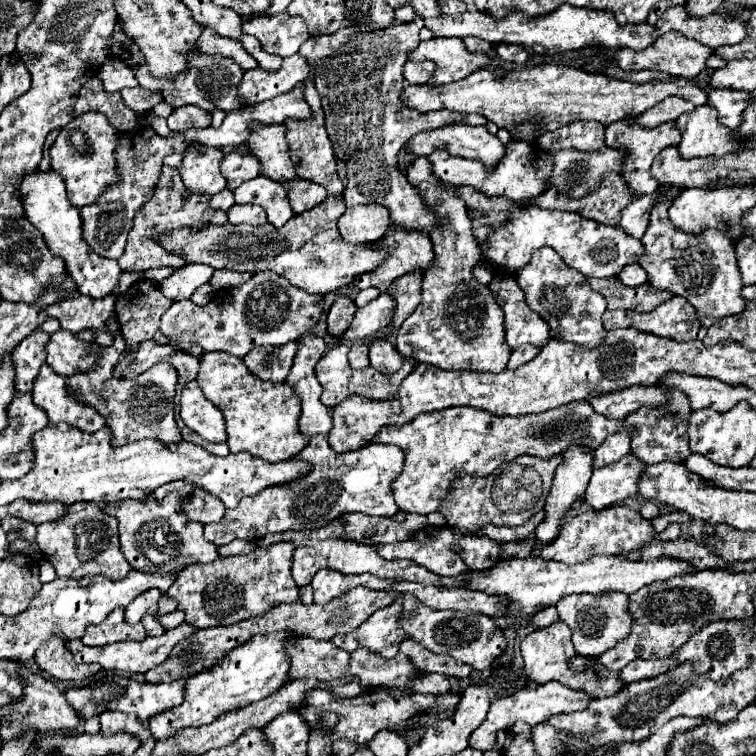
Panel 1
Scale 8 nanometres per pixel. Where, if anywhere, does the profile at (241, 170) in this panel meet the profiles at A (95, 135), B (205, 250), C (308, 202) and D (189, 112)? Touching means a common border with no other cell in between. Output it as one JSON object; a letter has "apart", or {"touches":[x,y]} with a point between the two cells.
{"A":"apart","B":"apart","C":"apart","D":"apart"}

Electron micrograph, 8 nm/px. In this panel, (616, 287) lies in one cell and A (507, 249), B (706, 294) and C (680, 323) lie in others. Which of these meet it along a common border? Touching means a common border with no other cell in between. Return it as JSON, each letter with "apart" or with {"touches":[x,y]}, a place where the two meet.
{"A":{"touches":[602,277]},"B":{"touches":[660,288]},"C":{"touches":[639,311]}}

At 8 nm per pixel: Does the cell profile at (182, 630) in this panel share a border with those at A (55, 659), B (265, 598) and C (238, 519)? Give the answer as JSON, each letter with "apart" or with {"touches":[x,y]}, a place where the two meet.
{"A":{"touches":[82,662]},"B":{"touches":[191,624]},"C":"apart"}

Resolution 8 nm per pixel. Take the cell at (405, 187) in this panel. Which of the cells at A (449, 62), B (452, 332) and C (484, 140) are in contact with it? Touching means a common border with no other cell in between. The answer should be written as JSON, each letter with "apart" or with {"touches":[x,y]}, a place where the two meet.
{"A":{"touches":[410,50]},"B":{"touches":[426,202]},"C":{"touches":[445,126]}}

